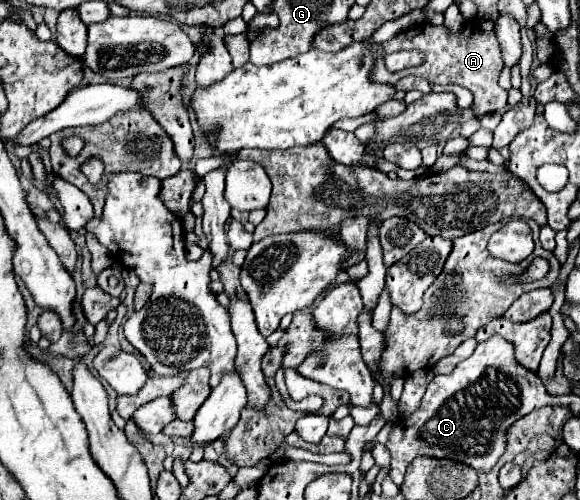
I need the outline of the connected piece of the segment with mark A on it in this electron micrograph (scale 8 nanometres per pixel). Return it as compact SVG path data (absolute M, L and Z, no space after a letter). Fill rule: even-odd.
M472 18L464 22L460 34L448 34L444 26L434 26L434 24L418 24L406 32L400 32L392 40L384 42L384 52L392 54L396 50L422 50L424 52L424 62L414 68L406 68L400 72L390 72L384 66L384 58L376 60L372 78L374 82L390 82L396 84L400 78L414 74L422 76L434 84L460 84L468 88L474 94L474 106L476 114L490 114L490 112L502 112L506 108L508 100L508 90L504 90L498 84L498 76L502 70L502 58L500 58L500 46L494 34L494 22L490 20L480 20Z

